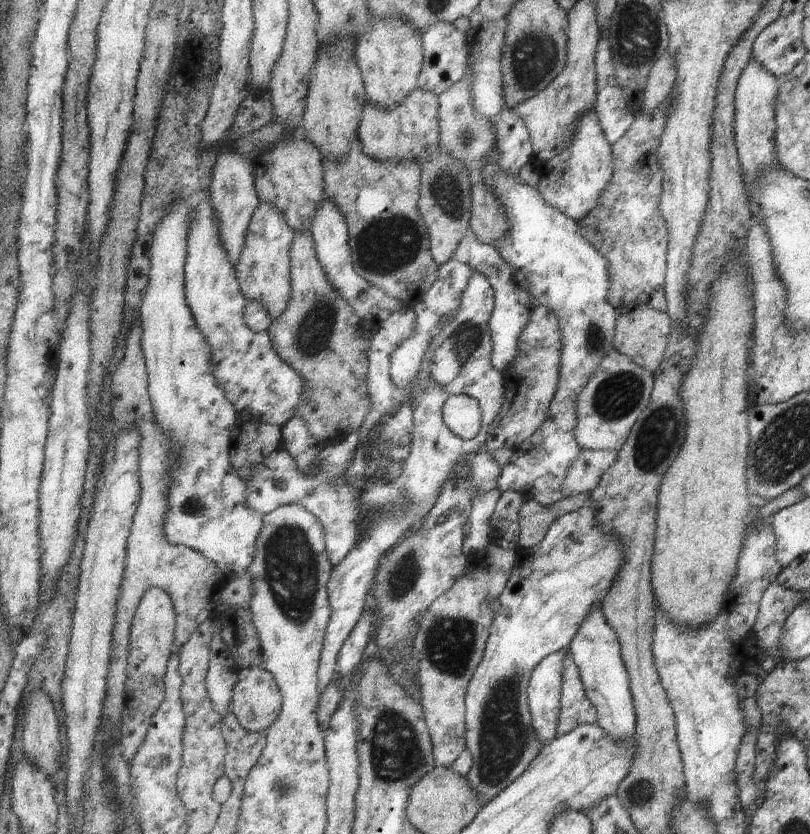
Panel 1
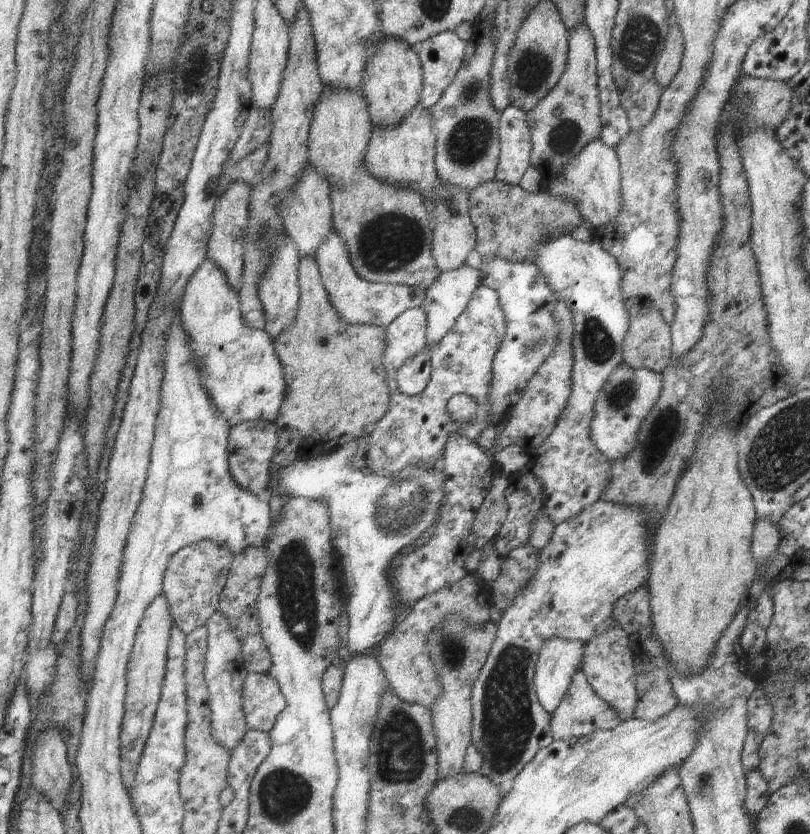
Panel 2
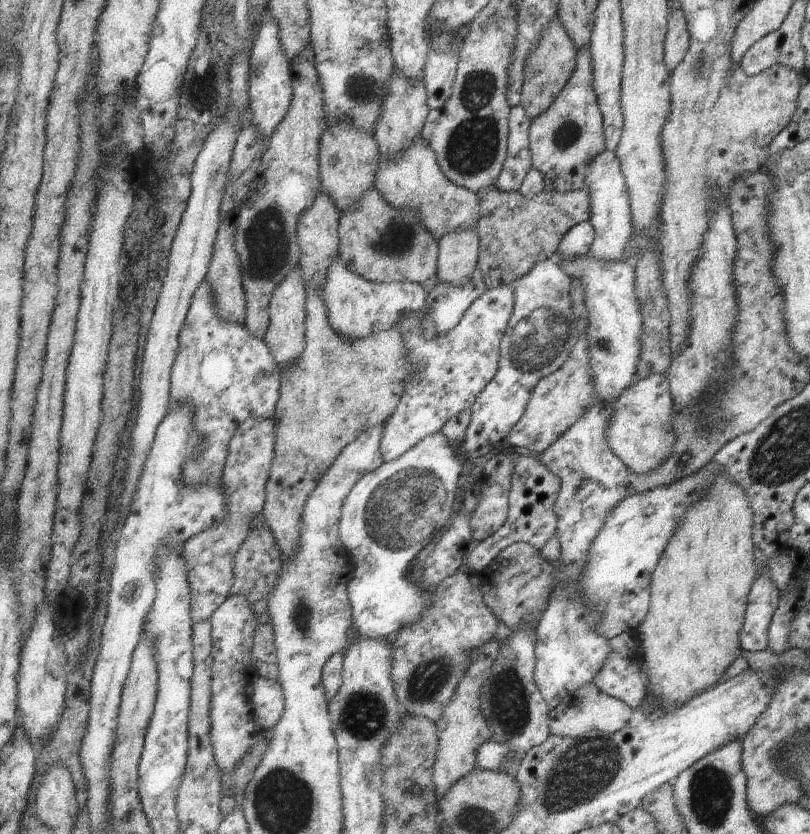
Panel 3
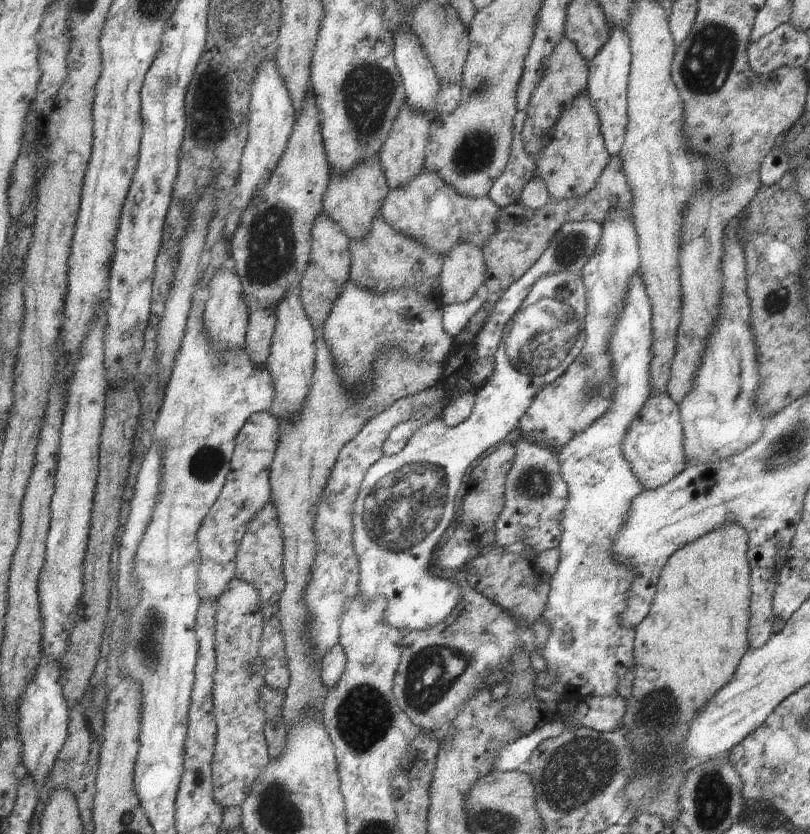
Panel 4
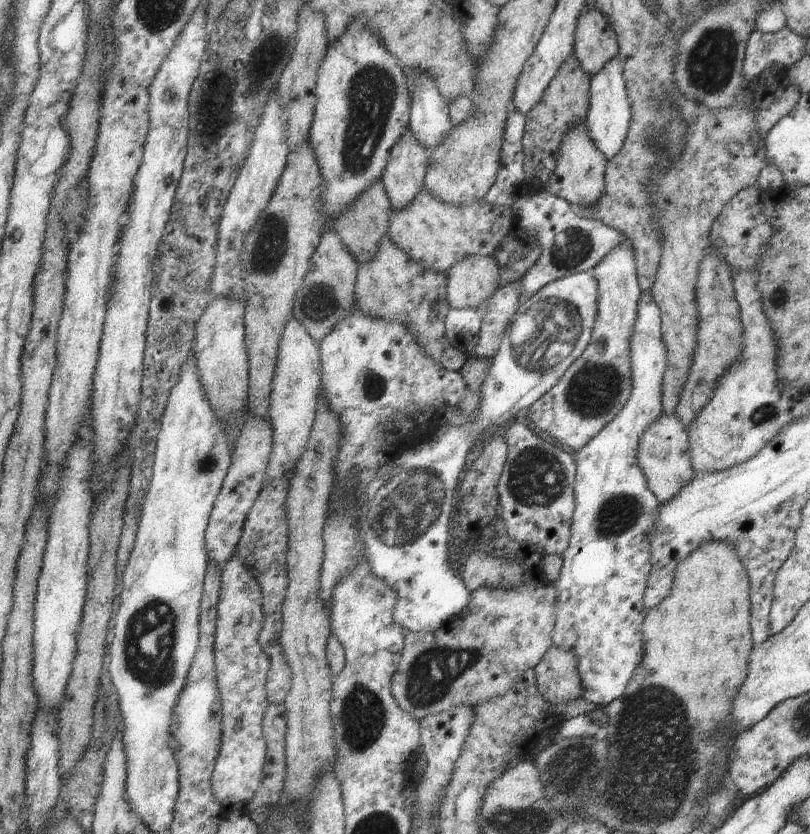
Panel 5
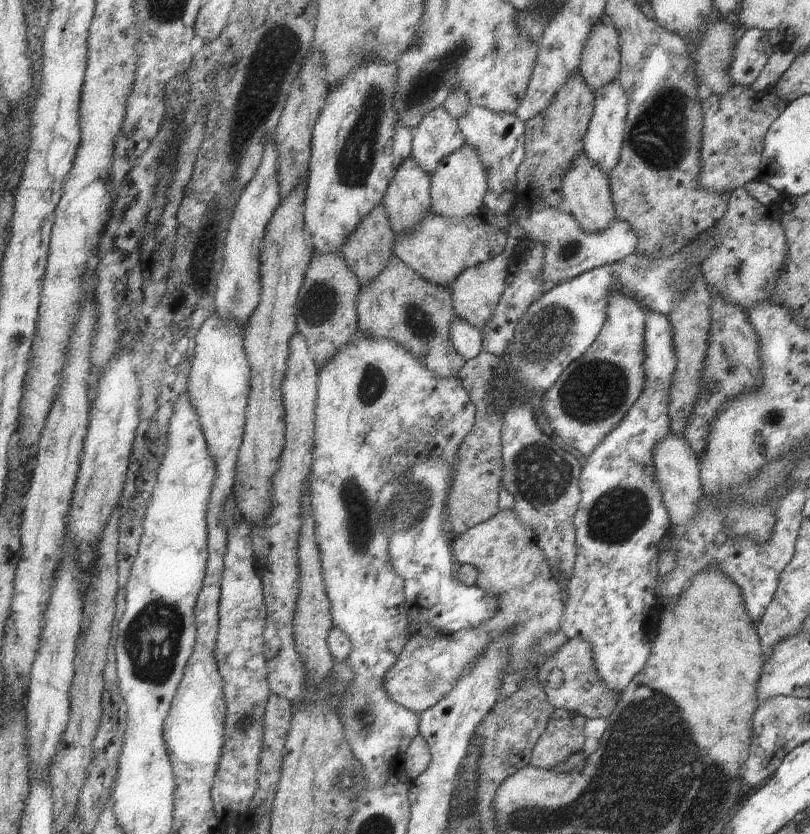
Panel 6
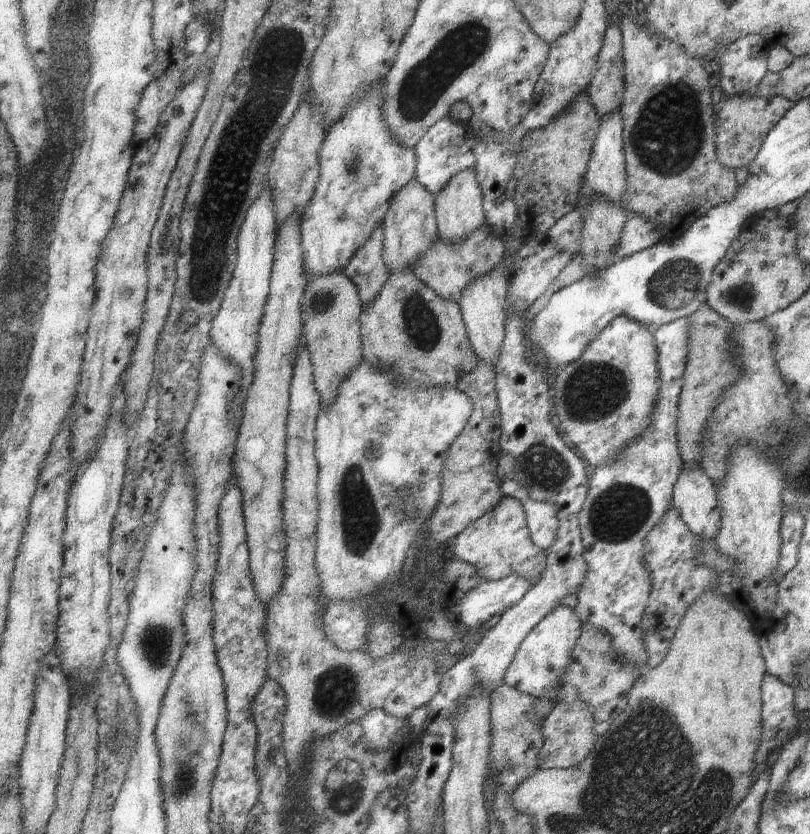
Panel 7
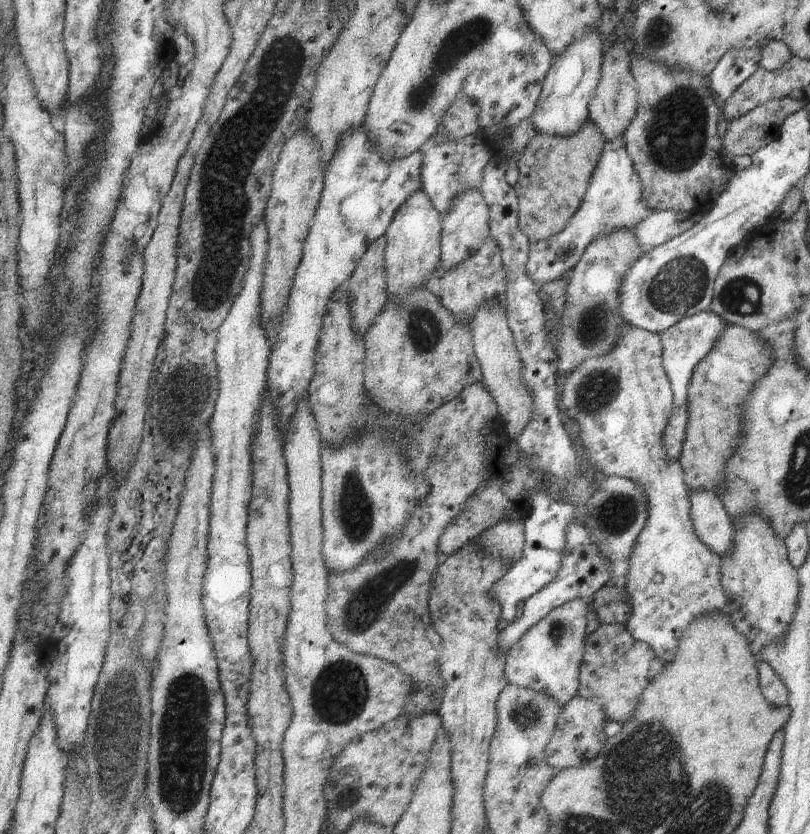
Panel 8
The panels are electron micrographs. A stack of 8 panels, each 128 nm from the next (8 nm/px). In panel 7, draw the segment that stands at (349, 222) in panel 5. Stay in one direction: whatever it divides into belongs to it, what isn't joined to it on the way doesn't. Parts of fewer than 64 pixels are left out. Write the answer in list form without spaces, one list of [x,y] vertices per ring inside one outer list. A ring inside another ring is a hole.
[[[381,227],[375,230],[371,240],[344,268],[347,276],[357,285],[364,306],[377,300],[385,283],[390,279],[390,268],[387,268],[384,260],[385,240],[384,229]]]

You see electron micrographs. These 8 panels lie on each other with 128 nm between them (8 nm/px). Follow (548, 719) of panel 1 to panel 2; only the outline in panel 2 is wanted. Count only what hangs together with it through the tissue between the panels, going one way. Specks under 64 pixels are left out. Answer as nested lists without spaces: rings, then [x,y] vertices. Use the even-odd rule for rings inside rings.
[[[551,638],[541,648],[535,690],[543,708],[553,714],[566,698],[577,672],[583,668],[585,642]]]

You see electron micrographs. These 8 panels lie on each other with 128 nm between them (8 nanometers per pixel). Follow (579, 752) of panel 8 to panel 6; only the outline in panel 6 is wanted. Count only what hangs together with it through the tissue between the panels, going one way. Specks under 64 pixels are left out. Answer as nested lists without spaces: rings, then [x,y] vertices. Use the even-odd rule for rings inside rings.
[[[555,709],[548,729],[535,746],[531,765],[555,769],[569,760],[570,755],[585,748],[585,722],[587,718],[565,709]]]

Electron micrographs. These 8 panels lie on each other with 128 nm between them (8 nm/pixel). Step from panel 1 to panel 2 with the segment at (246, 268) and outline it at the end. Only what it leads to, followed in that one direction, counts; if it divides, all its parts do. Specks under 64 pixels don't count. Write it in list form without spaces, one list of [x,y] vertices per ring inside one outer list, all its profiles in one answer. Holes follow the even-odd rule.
[[[285,234],[283,242],[279,244],[277,252],[273,254],[273,262],[267,268],[261,284],[259,284],[259,298],[265,308],[267,324],[264,328],[269,333],[272,340],[277,342],[281,334],[295,322],[299,314],[299,303],[301,298],[301,286],[299,284],[299,266],[301,266],[302,256],[297,242],[291,238],[291,235]]]

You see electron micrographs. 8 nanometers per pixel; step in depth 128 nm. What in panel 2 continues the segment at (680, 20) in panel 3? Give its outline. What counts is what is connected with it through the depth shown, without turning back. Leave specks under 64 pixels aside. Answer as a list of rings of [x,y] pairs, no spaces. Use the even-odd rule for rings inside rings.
[[[675,18],[675,24],[671,24],[671,34],[667,36],[666,46],[655,71],[655,80],[661,88],[667,88],[671,84],[671,80],[677,76],[682,68],[684,54],[685,38],[678,20]]]

